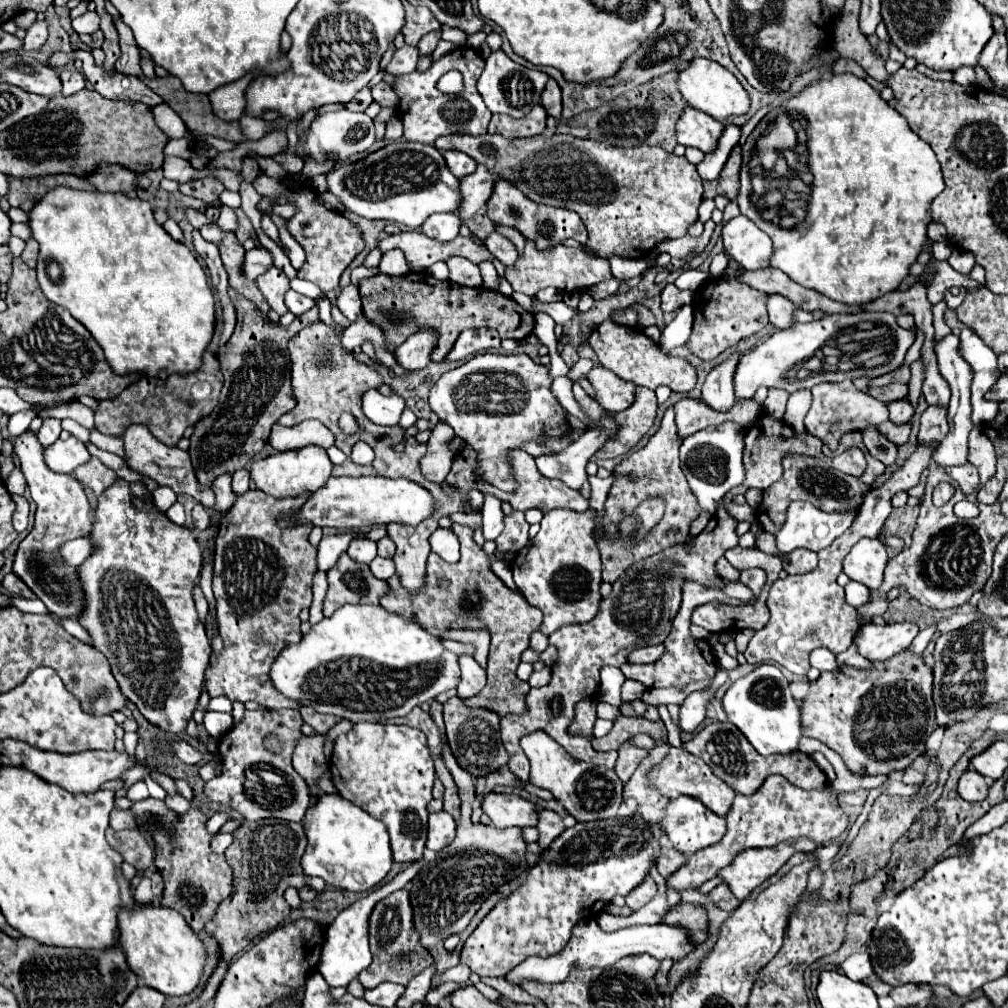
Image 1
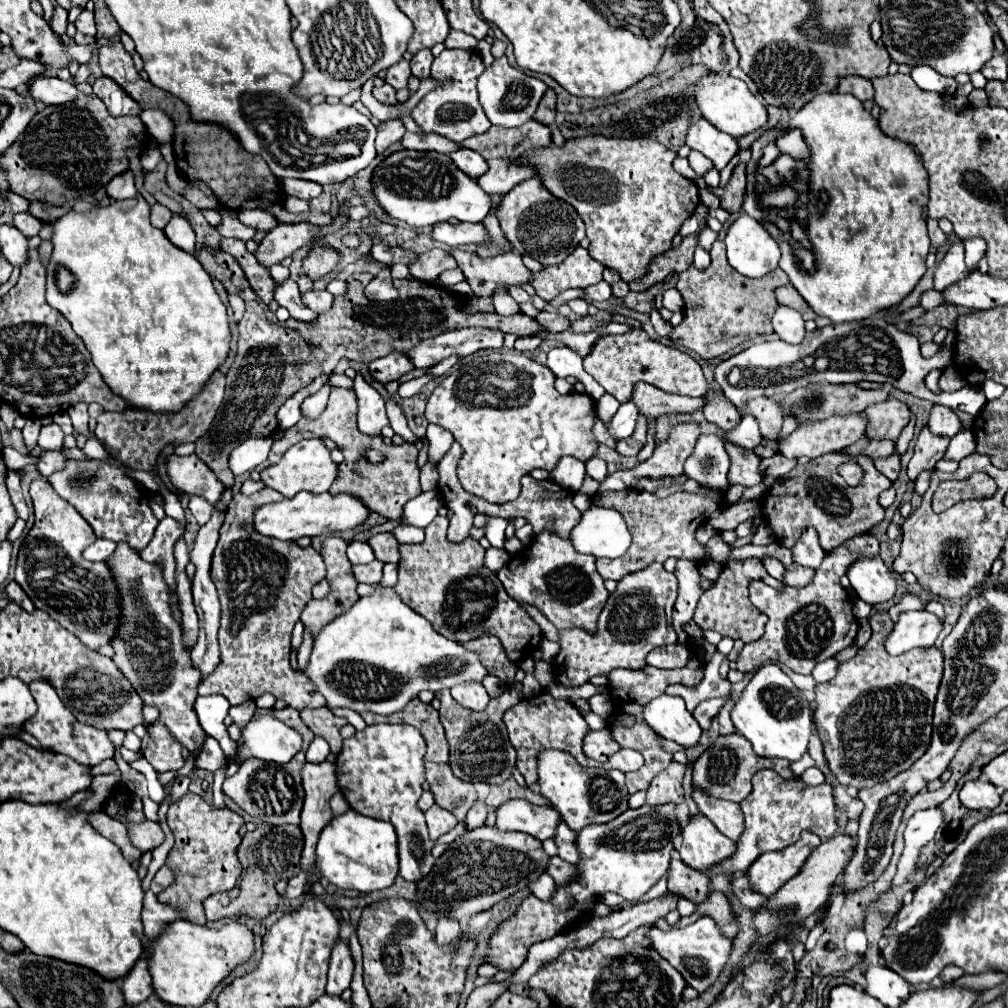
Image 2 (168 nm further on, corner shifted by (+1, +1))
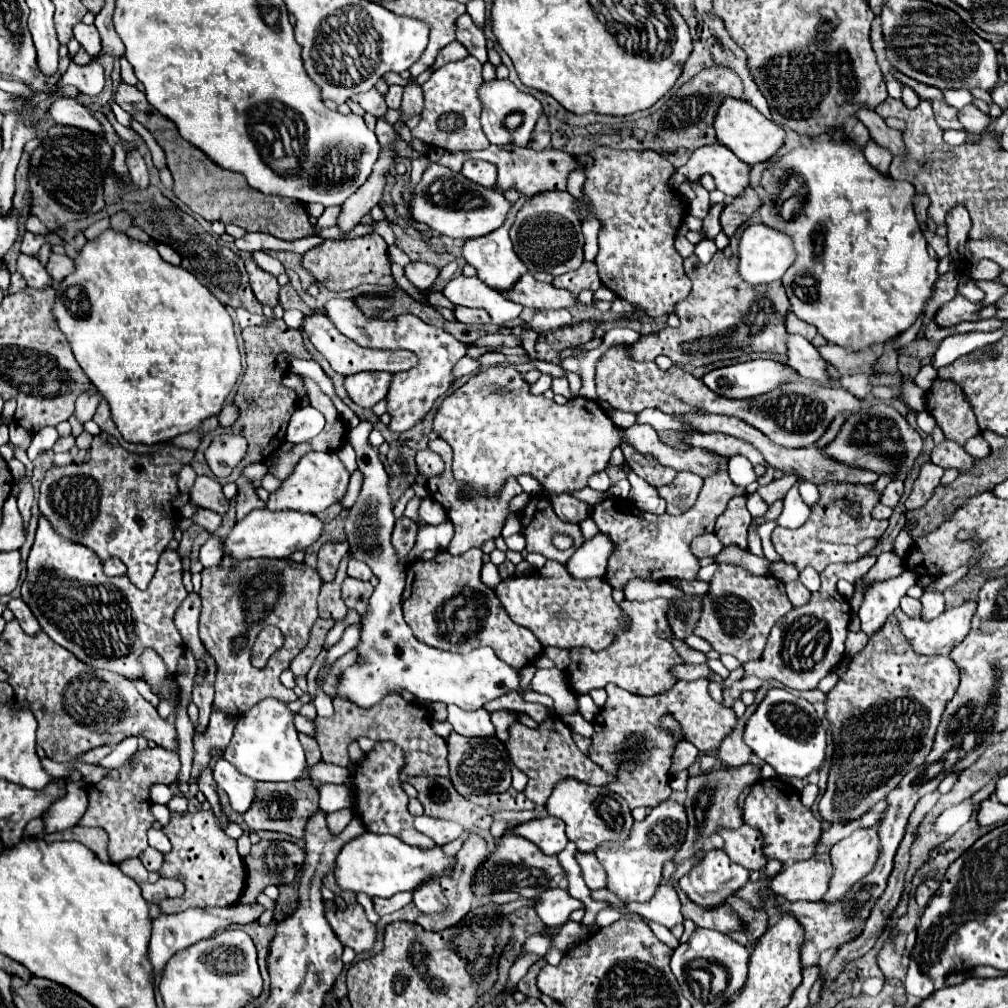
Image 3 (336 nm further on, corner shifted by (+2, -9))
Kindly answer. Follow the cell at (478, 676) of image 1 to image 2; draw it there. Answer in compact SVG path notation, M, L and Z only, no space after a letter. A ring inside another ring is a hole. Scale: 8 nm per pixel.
M459 684L451 690L451 696L471 712L483 712L491 700L481 684Z

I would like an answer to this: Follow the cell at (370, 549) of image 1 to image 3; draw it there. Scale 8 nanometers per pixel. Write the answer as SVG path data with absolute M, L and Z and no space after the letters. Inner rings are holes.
M350 558L350 562L348 562L348 576L358 578L358 580L370 580L372 578L372 570L370 570L370 566L366 562Z

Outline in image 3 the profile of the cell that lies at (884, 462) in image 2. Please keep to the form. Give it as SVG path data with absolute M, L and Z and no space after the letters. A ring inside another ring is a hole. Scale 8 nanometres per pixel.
M892 480L892 482L884 488L880 502L882 502L882 504L886 504L886 506L892 506L892 508L894 508L894 506L898 504L900 496L902 496L902 490L904 490L902 480Z

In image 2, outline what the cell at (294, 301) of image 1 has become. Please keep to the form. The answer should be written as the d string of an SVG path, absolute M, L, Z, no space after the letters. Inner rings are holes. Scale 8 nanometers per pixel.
M311 290L311 292L307 292L307 294L303 294L303 302L311 308L311 310L315 310L315 312L327 312L331 306L333 306L333 296L327 292L327 290L321 290L321 292L317 292L317 290Z

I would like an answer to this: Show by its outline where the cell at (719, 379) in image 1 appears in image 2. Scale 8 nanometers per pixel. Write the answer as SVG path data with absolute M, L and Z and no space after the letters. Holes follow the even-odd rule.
M715 390L711 396L707 396L709 404L705 406L705 420L715 424L721 430L733 430L741 420L737 416L737 408L723 396L721 390Z

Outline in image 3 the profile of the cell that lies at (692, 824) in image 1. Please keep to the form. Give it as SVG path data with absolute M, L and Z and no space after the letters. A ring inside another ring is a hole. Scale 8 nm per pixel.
M704 850L692 870L680 878L680 888L696 904L710 908L722 904L748 882L750 872L732 862L724 850Z

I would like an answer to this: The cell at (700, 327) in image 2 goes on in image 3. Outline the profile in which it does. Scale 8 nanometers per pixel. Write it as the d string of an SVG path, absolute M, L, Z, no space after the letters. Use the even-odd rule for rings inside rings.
M716 252L710 264L700 264L696 254L684 260L686 276L692 280L690 294L676 304L676 314L680 318L678 328L662 328L656 334L642 336L640 342L632 344L632 356L640 360L654 360L656 356L664 354L674 364L692 364L692 366L706 366L720 360L738 358L740 354L750 352L778 352L784 354L784 316L790 308L786 290L780 280L764 284L764 286L748 286L736 274L736 256L726 258L722 252ZM754 308L754 320L748 320ZM748 322L750 326L750 344L742 348L732 348L732 334L736 328Z

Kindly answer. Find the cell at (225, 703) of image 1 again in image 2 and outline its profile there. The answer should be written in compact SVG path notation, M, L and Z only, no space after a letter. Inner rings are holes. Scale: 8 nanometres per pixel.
M213 694L213 696L199 696L195 700L195 712L199 716L199 722L201 722L201 728L205 730L207 736L215 738L223 752L233 758L237 754L237 746L235 742L229 738L227 734L227 726L223 724L227 712L229 712L229 702L219 696L219 694Z

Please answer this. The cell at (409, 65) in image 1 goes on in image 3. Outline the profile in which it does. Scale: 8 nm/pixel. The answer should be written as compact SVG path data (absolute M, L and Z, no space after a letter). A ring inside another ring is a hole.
M390 86L384 98L386 98L386 104L390 108L400 108L400 102L402 102L402 86Z

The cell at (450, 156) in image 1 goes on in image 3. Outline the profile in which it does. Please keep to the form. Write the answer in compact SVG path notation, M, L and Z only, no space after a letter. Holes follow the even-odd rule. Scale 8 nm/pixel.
M466 160L462 166L462 174L468 180L472 180L480 186L486 186L486 188L492 188L496 182L496 166L492 166L490 162L484 162L484 160Z

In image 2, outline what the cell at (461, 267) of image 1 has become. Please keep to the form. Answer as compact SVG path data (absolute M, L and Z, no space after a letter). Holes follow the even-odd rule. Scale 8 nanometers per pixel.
M433 248L425 254L421 254L409 268L411 268L411 274L415 276L415 280L419 282L435 282L437 276L447 270L447 268L455 268L455 260L453 256L447 252L447 250L439 250L439 248Z

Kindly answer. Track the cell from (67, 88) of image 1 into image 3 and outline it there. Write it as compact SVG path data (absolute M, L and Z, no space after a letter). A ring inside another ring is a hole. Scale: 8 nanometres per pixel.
M70 62L60 84L62 86L72 84L82 94L96 96L104 88L104 68L98 62L92 62L92 64L86 64L86 66L78 66L76 62Z

